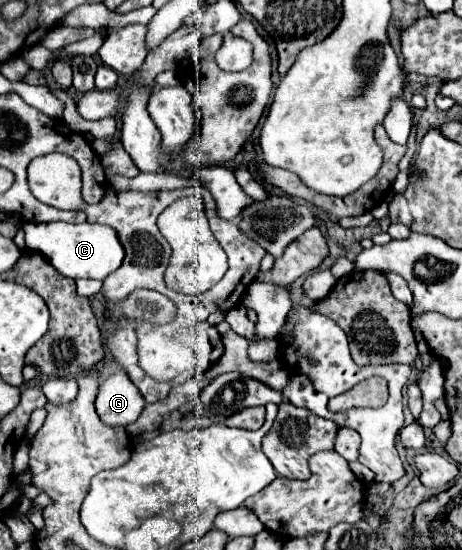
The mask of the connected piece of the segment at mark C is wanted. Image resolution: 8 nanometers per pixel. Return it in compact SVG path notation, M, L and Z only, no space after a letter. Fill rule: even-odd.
M52 222L52 224L24 224L26 232L26 248L34 252L42 252L46 260L68 278L96 278L104 280L108 274L120 268L124 258L124 248L116 236L116 230L104 224L68 224L68 222Z

